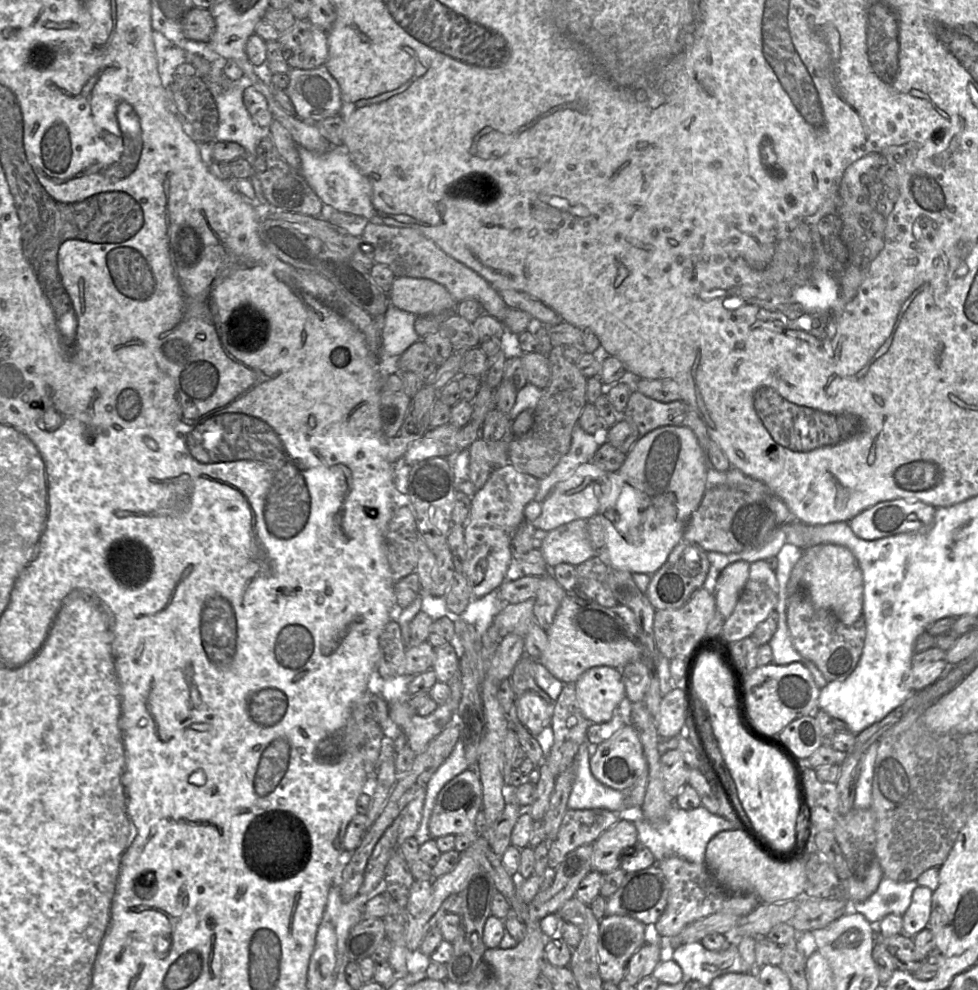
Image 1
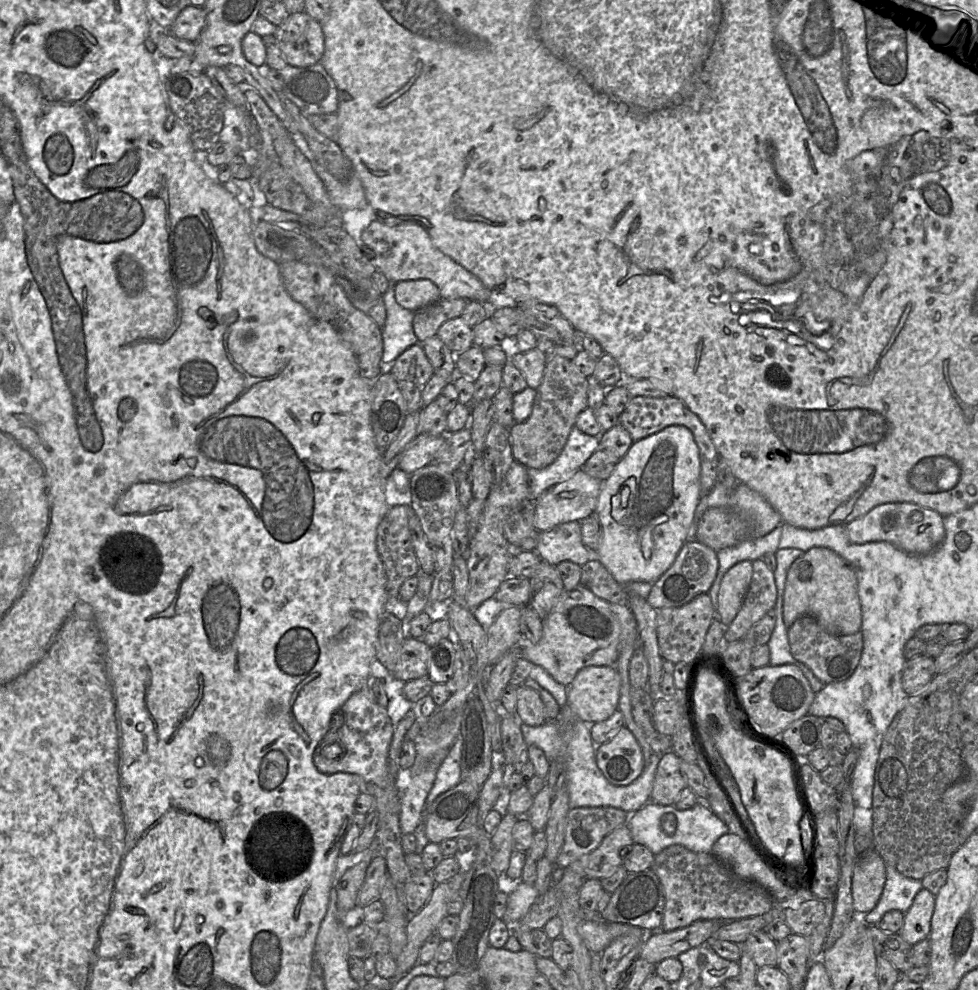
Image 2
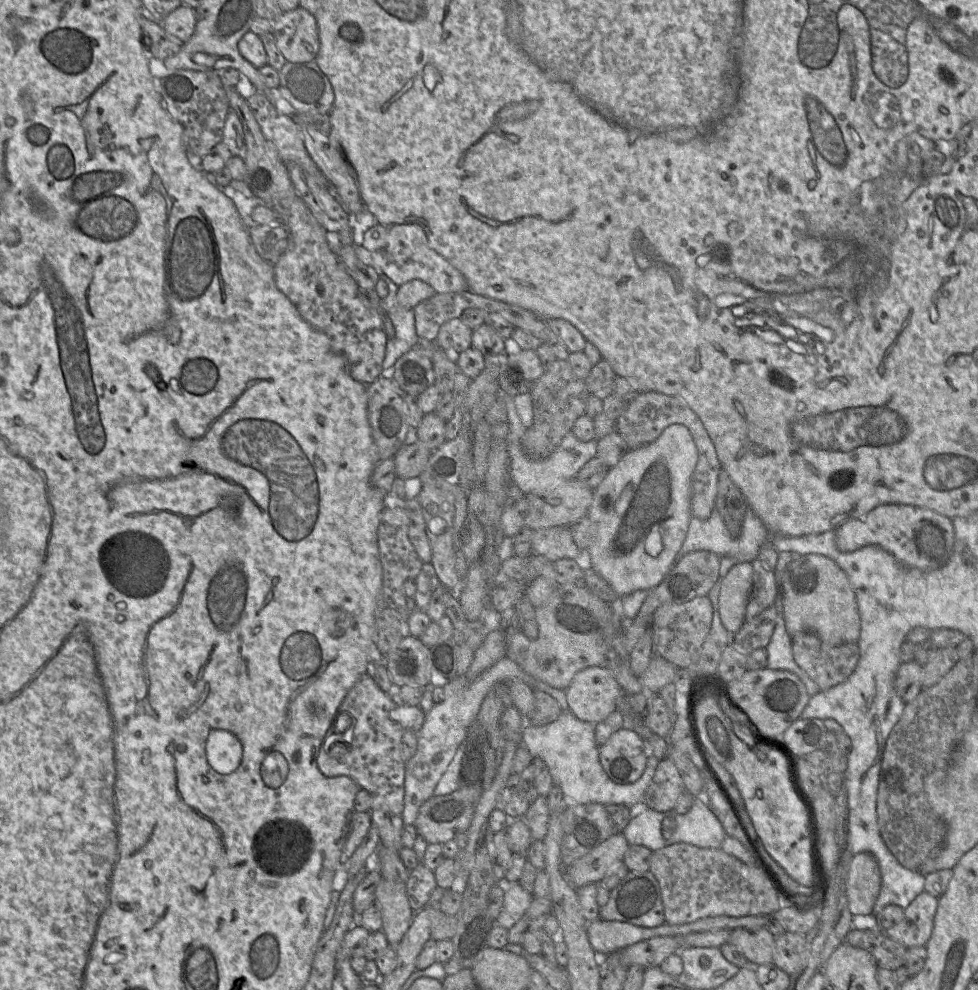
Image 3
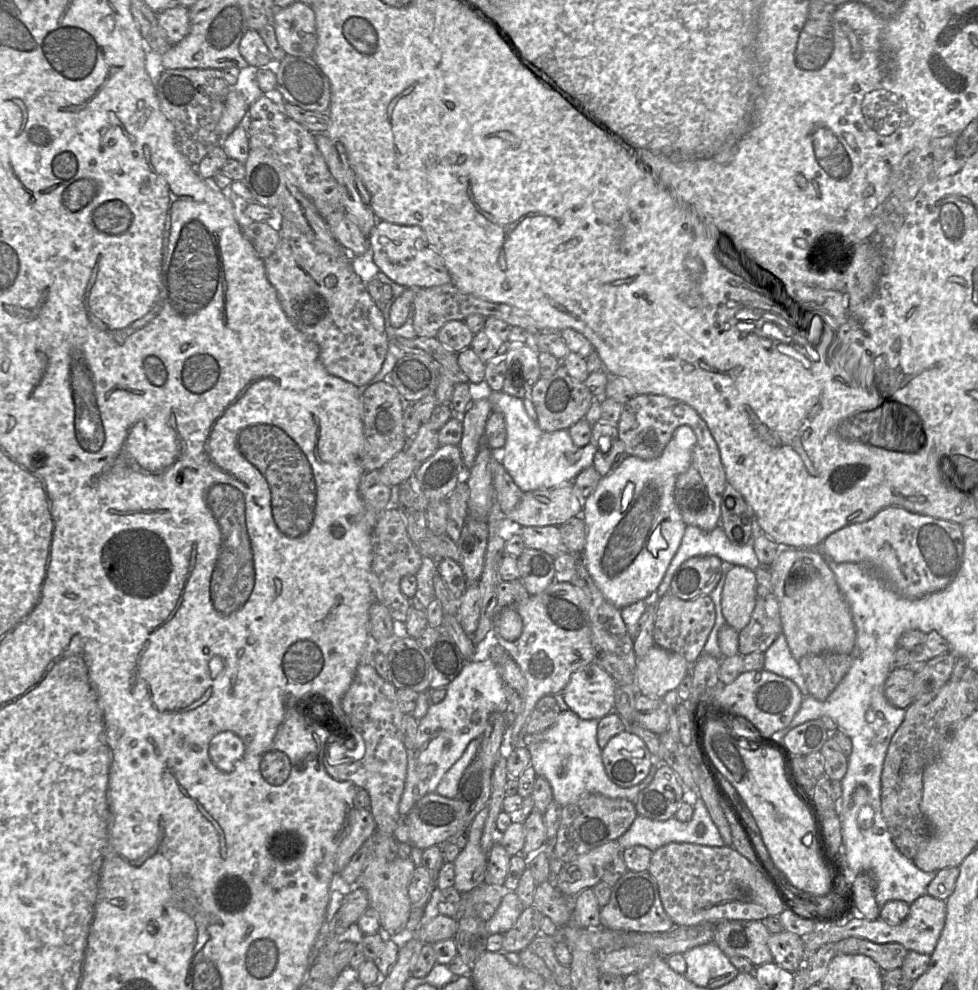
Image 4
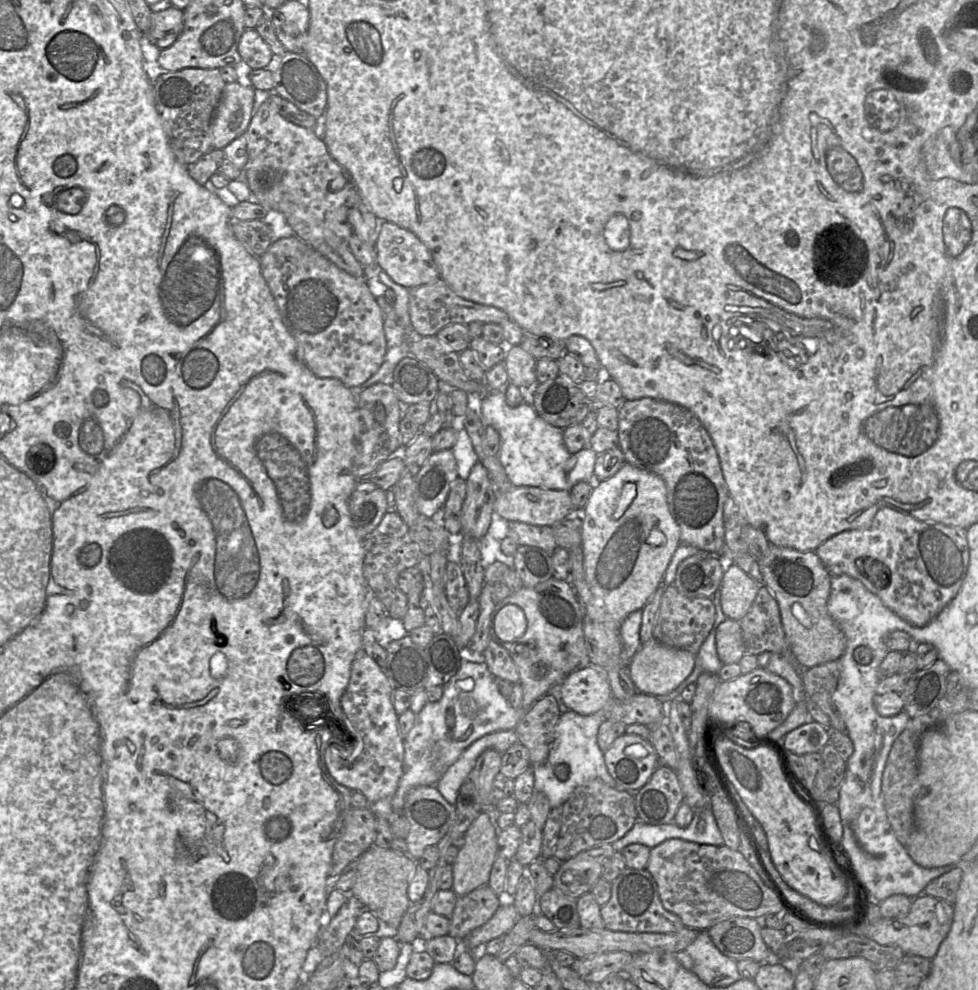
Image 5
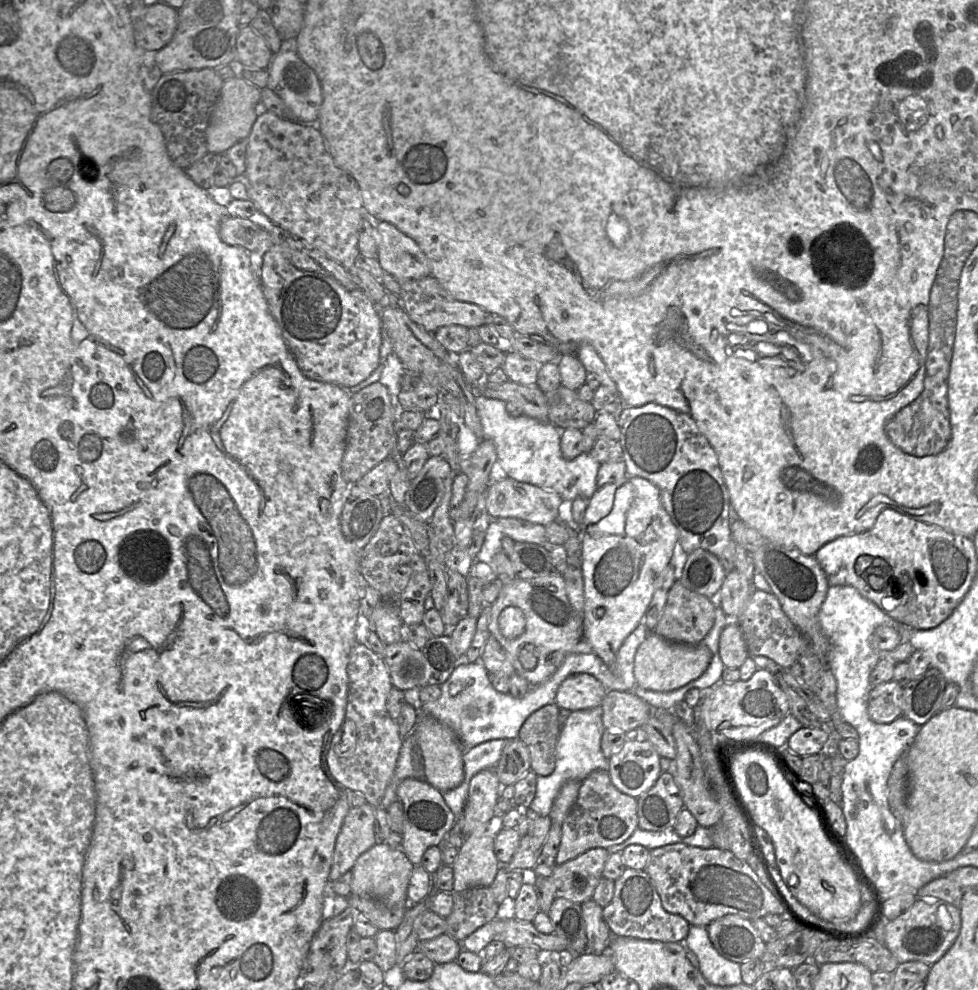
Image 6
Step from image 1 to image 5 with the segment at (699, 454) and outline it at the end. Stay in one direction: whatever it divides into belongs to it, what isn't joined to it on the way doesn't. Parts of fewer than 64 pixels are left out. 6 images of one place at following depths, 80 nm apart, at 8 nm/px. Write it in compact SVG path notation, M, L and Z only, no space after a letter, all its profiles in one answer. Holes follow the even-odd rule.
M625 463L611 478L595 481L581 512L581 534L590 590L598 605L618 623L622 623L630 613L643 609L662 584L665 571L680 544L680 529L669 510L665 482L660 476L629 463Z

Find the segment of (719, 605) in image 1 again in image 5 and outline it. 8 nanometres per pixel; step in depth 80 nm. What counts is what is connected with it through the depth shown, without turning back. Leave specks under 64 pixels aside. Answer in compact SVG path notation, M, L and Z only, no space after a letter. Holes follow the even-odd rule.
M728 564L720 584L720 602L725 616L740 621L751 608L760 586L736 564Z

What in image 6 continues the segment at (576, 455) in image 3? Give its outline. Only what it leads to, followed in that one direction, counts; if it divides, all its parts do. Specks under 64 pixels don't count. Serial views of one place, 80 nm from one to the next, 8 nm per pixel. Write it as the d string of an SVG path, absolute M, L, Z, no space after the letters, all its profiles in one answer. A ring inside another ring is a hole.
M477 395L476 397L476 406L482 425L483 439L491 440L496 447L497 471L516 481L525 482L558 493L566 503L565 510L567 510L567 504L577 497L590 499L598 489L597 474L601 464L590 452L584 452L572 460L565 459L561 452L561 430L552 423L540 422L523 414L518 417L512 417L508 414L505 403L502 400L486 398L481 395Z

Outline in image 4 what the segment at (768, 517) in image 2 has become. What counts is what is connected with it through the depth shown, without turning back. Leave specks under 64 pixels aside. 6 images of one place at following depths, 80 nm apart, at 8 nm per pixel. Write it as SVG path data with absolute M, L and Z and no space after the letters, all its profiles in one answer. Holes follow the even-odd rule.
M687 525L681 544L656 590L655 597L661 597L669 592L677 568L693 556L714 555L722 562L744 566L755 572L760 563L753 548L753 540L754 535L745 545L737 546L730 542L721 525L711 531Z

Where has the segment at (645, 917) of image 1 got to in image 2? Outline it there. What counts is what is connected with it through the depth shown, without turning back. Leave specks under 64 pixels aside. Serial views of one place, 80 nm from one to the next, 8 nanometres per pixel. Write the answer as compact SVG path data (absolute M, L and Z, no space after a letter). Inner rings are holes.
M648 869L628 873L619 887L610 895L609 903L600 915L607 922L626 923L652 933L661 929L664 907L663 887L655 872Z

